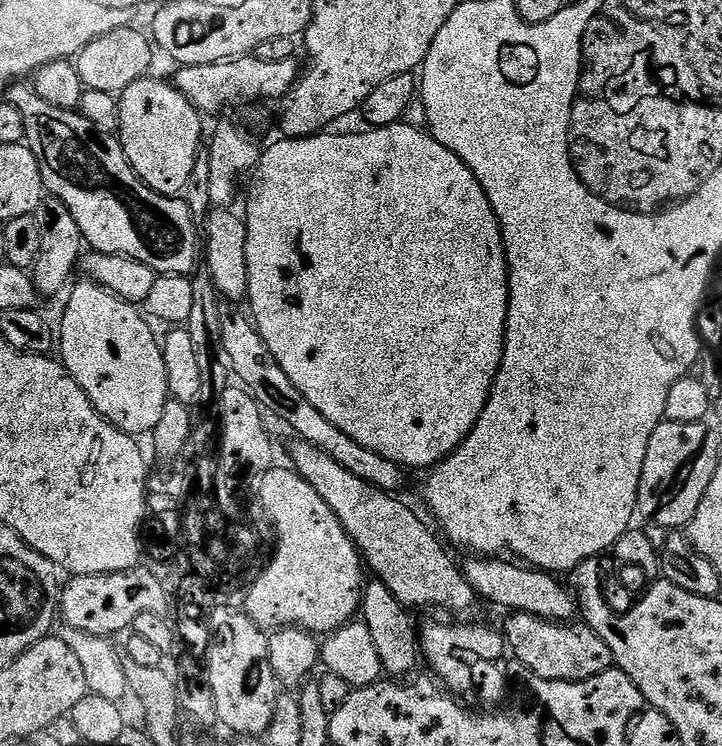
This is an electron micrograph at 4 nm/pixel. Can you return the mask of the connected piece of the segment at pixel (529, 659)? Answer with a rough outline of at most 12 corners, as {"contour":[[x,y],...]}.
{"contour":[[509,615],[506,640],[541,680],[613,667],[587,623]]}

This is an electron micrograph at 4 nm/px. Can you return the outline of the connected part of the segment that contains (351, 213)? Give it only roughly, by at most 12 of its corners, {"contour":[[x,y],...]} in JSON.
{"contour":[[409,122],[280,138],[248,192],[274,358],[362,446],[476,429],[508,250]]}

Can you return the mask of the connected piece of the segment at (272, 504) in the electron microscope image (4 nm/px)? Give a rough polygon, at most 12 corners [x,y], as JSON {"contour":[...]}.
{"contour":[[291,467],[262,476],[279,559],[246,612],[268,630],[335,632],[366,564]]}

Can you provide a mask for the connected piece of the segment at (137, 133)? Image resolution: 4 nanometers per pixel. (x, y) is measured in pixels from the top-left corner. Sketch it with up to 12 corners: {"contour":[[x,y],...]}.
{"contour":[[175,83],[118,96],[118,135],[156,192],[185,191],[202,113]]}

